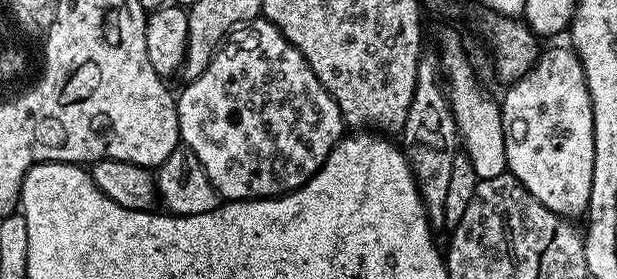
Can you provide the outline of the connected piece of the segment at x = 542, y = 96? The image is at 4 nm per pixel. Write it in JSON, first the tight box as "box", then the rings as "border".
{"box":[499,46,594,216],"border":[[[571,46],[541,50],[534,65],[521,79],[515,79],[499,100],[506,141],[508,171],[539,203],[555,215],[583,216],[588,209],[594,181],[594,113],[580,59]]]}

